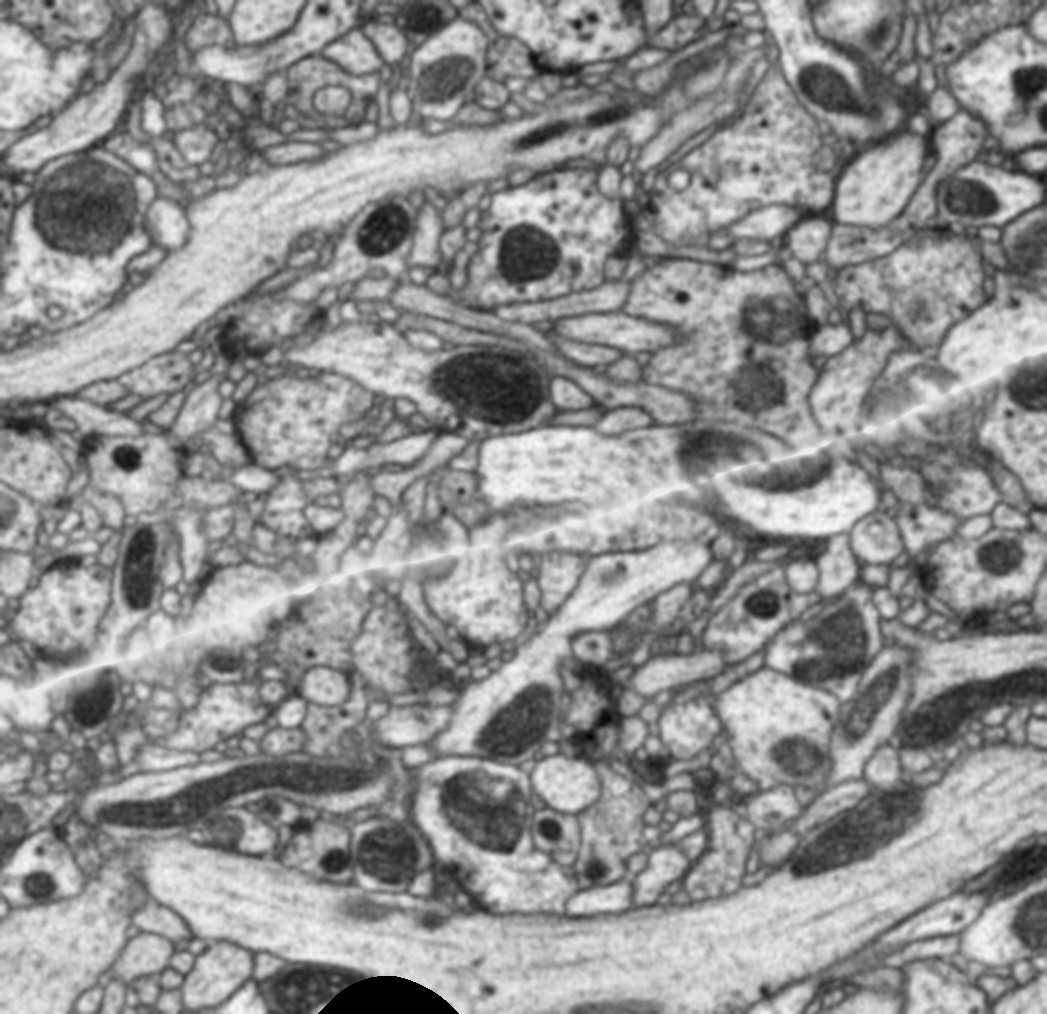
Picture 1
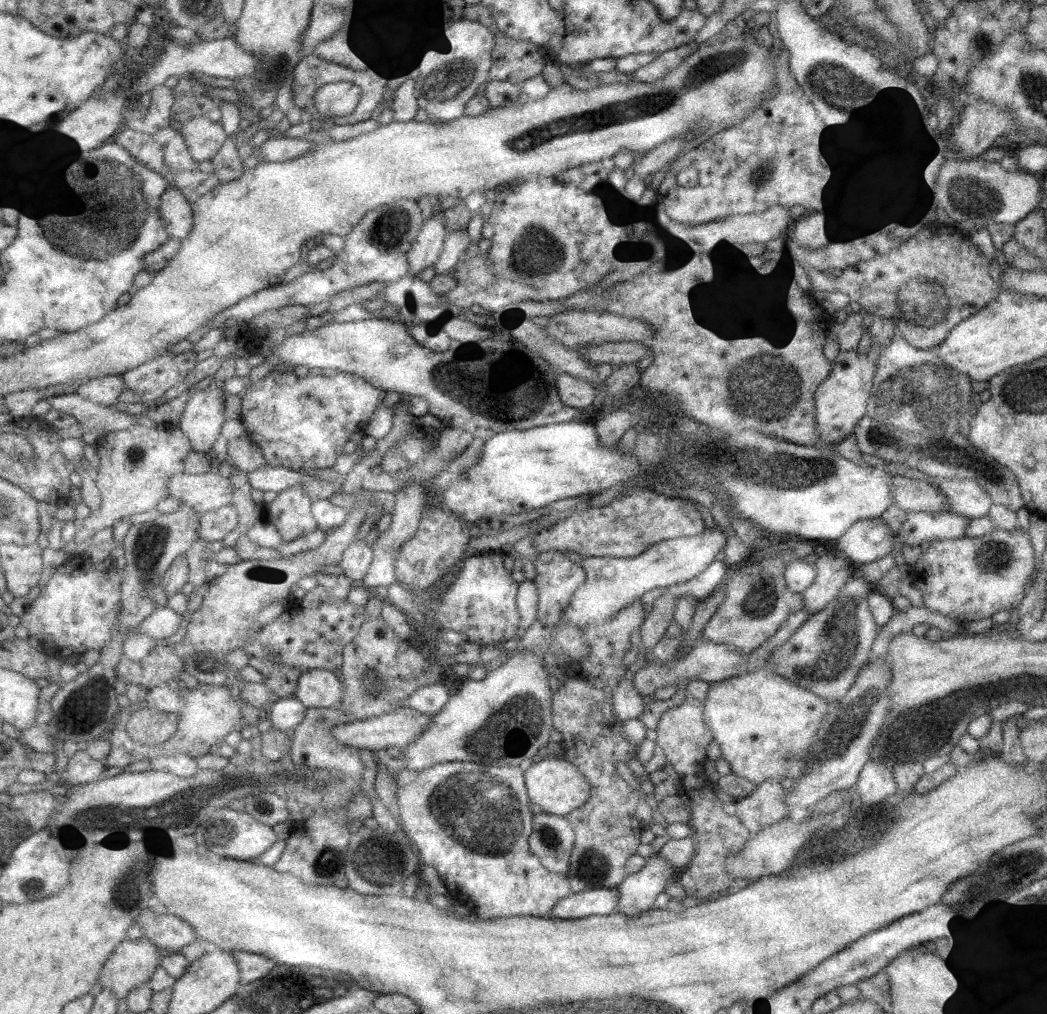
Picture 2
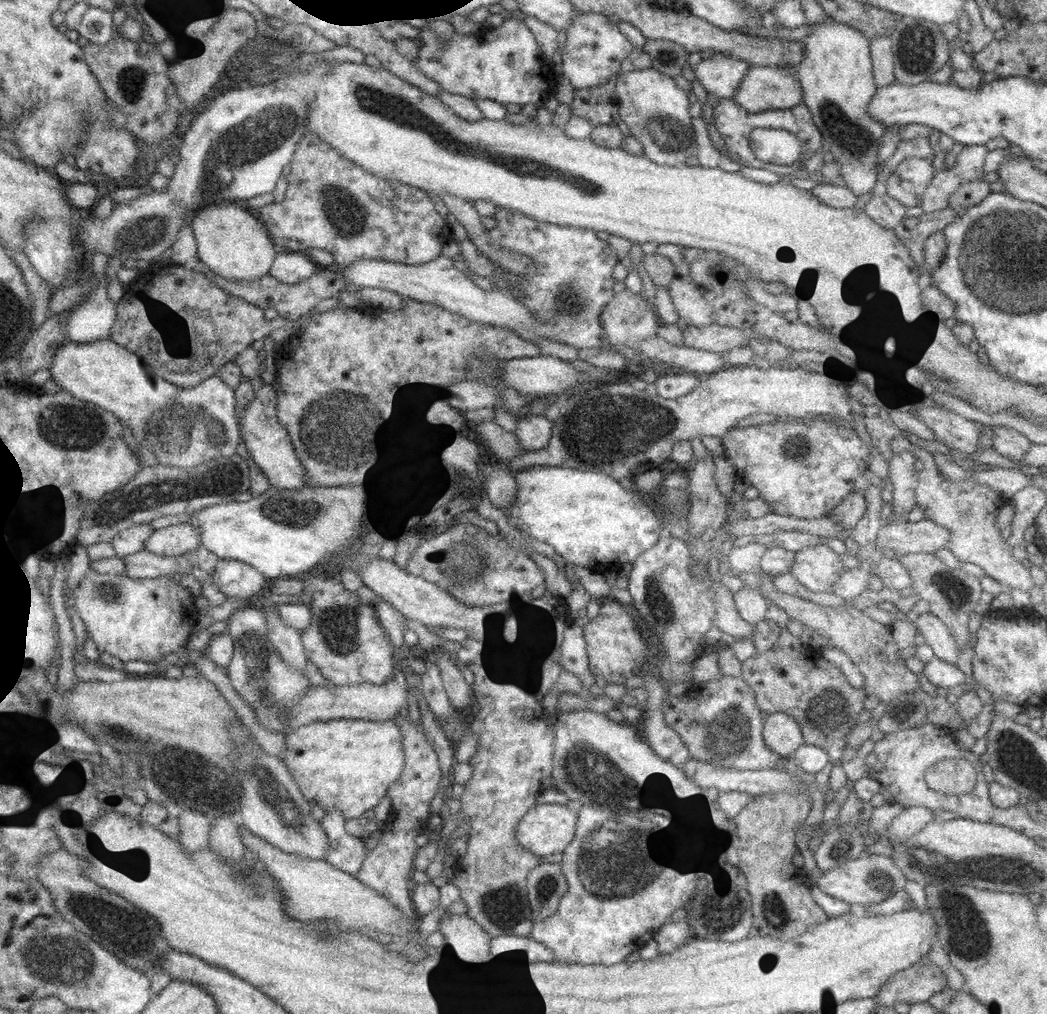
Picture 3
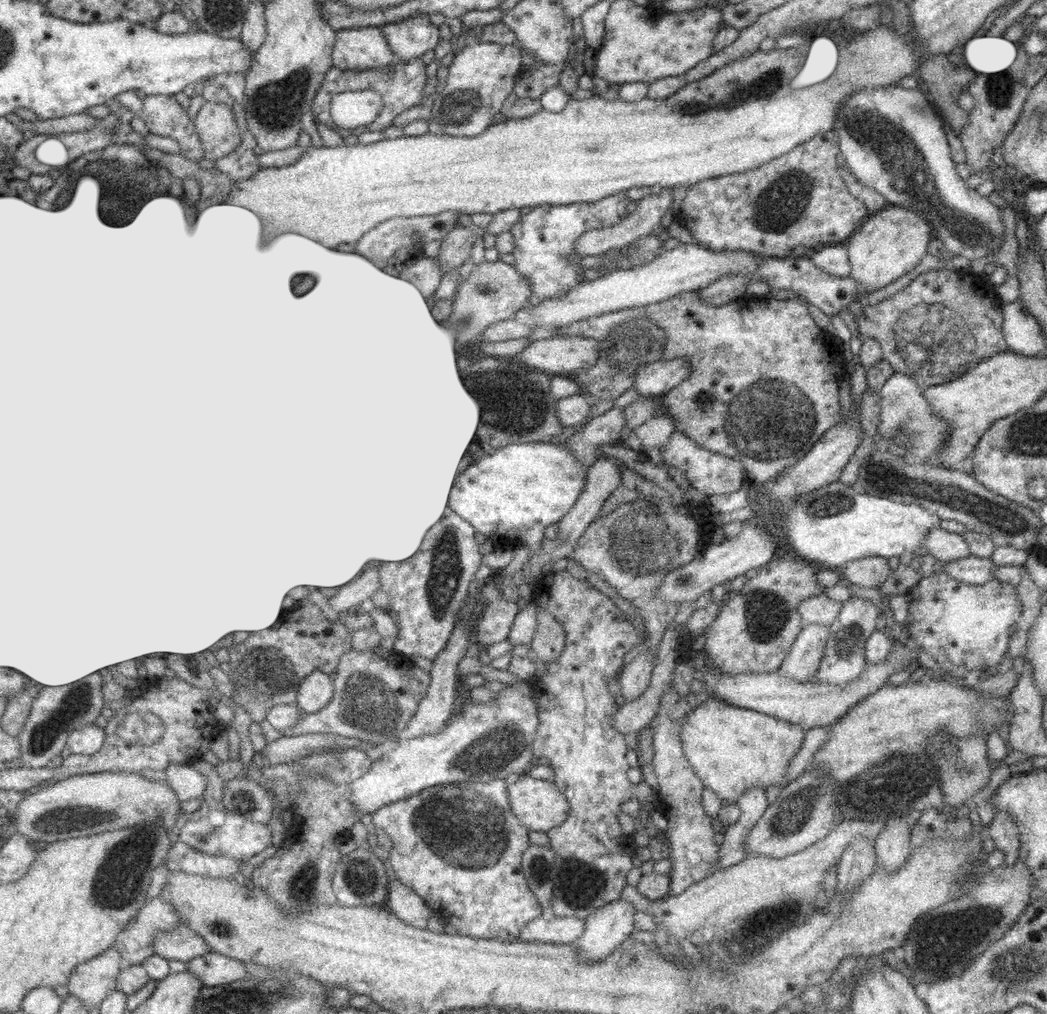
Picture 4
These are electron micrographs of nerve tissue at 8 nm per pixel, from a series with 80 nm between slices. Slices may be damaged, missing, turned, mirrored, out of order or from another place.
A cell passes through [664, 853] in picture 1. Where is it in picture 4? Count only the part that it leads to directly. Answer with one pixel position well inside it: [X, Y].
[606, 928]

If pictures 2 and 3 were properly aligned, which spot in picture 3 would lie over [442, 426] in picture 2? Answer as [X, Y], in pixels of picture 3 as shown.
[663, 471]

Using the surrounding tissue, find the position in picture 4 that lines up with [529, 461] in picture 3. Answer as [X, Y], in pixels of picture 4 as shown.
[581, 438]

